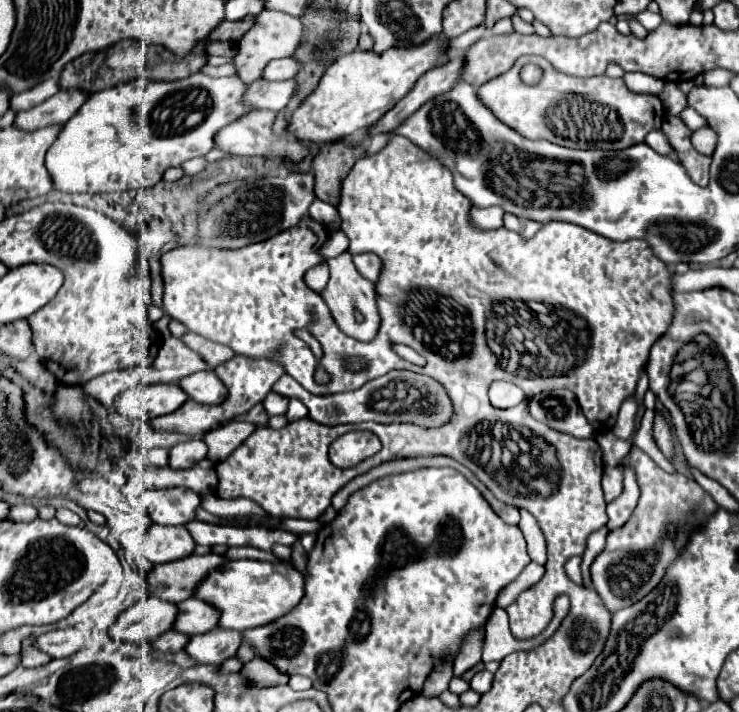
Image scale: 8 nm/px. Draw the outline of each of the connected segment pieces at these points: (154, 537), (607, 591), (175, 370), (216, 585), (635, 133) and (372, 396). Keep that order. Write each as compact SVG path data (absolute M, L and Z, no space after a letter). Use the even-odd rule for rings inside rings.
M151 524L145 532L143 542L143 556L157 562L171 562L185 558L193 552L195 540L187 532L187 528L173 528L173 526L159 526Z
M637 446L621 460L621 468L631 468L637 476L641 498L625 522L625 526L611 530L607 534L605 550L591 564L591 582L599 596L605 600L605 606L611 612L627 608L641 598L645 598L665 576L667 568L677 558L675 538L683 522L691 522L691 530L701 528L709 516L719 508L717 502L689 476L685 474L667 474ZM669 534L669 548L661 548L661 542Z
M169 338L161 346L155 362L141 370L141 382L177 382L183 376L189 376L199 370L207 370L209 366L201 360L201 356L189 350L179 338Z
M231 560L223 568L211 570L209 576L205 576L199 582L193 596L199 600L205 600L207 604L215 606L221 612L219 616L221 628L243 632L243 630L267 624L269 620L277 620L277 616L283 616L285 612L289 612L289 608L293 608L303 596L303 576L289 562L271 564L271 562L255 562L255 560Z
M539 56L520 57L509 72L485 82L479 90L477 96L487 108L509 128L517 130L521 136L529 140L547 140L559 146L567 148L581 148L581 150L623 150L633 144L639 144L645 140L645 136L659 128L665 112L659 106L661 102L653 102L653 96L649 94L635 94L629 88L625 88L623 78L609 78L609 76L593 76L593 78L573 78L567 74L557 72L545 58ZM533 62L543 68L543 78L535 86L527 86L520 79L520 70L527 64Z
M393 370L381 378L375 378L353 392L341 392L333 396L315 396L301 388L289 374L281 376L271 388L275 394L285 398L297 398L309 408L309 418L315 422L337 426L337 424L357 424L357 422L379 422L379 424L417 424L423 428L439 428L447 424L453 416L453 402L441 382L427 374L417 374L409 370Z

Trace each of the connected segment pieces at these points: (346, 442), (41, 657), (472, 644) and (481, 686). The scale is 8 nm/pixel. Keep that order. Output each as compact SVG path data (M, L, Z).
M347 432L329 448L329 460L339 468L349 468L381 450L381 442L373 432Z
M33 636L26 638L21 647L21 665L26 668L36 668L48 663L51 659L45 653L42 653L34 645Z
M475 628L467 634L467 638L461 644L461 650L459 650L459 654L455 656L455 662L453 662L455 676L461 676L465 670L469 670L477 662L481 662L483 640L485 640L485 628Z
M483 670L483 672L477 672L473 678L471 678L471 688L479 694L485 694L489 688L491 688L491 682L493 682L493 674Z

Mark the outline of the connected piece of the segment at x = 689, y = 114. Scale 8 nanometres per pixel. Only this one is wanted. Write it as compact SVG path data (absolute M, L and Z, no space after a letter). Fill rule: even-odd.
M687 106L687 108L679 114L679 118L681 118L681 120L685 122L685 126L689 126L691 130L697 130L697 128L705 126L705 118L699 116L691 106Z

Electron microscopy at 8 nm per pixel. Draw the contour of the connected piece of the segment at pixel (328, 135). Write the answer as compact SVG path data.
M433 36L419 46L389 48L381 54L357 48L351 54L337 58L335 64L327 68L317 90L291 112L287 130L299 140L311 140L315 144L329 144L337 138L349 138L355 130L375 124L413 88L413 84L427 70L441 66L445 56L447 40L439 36Z

